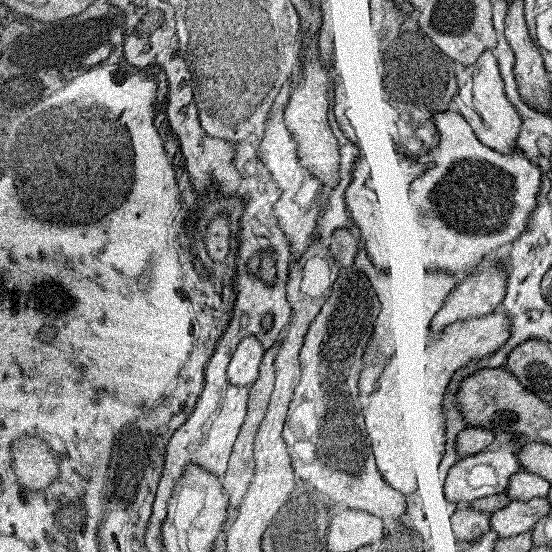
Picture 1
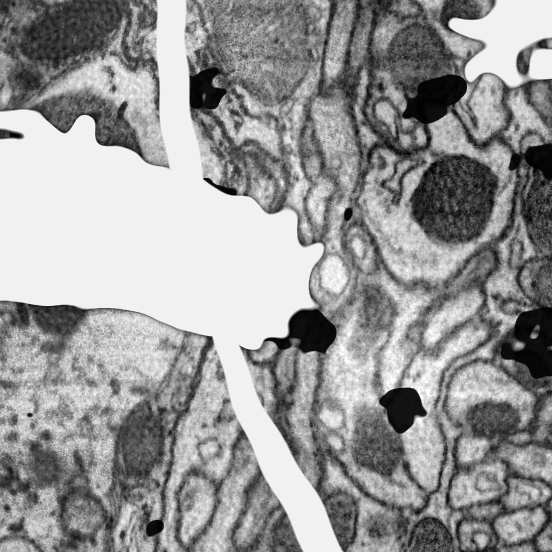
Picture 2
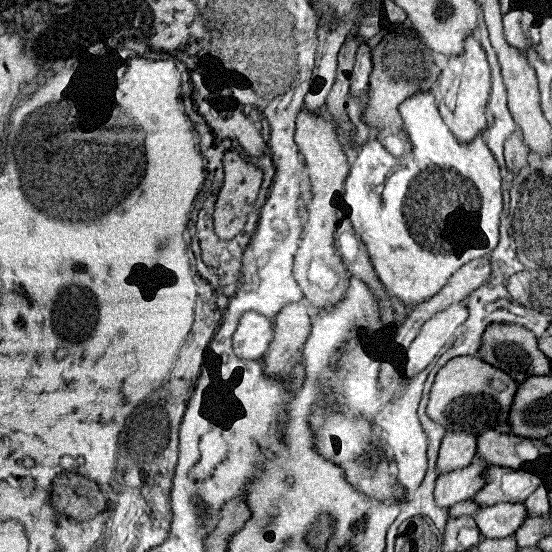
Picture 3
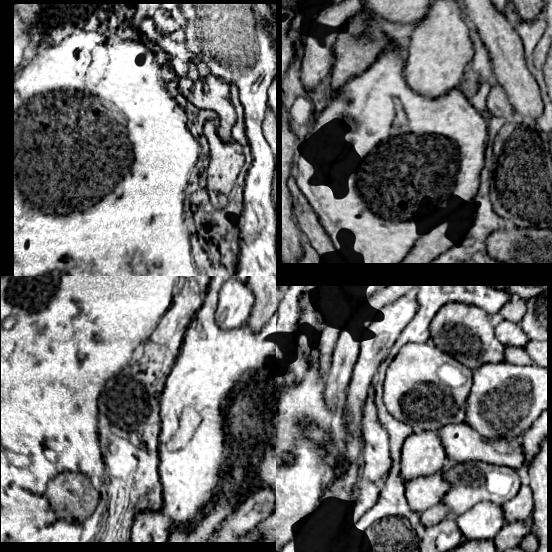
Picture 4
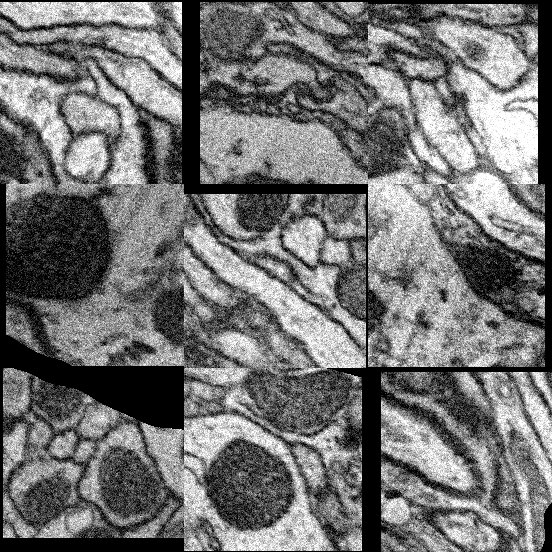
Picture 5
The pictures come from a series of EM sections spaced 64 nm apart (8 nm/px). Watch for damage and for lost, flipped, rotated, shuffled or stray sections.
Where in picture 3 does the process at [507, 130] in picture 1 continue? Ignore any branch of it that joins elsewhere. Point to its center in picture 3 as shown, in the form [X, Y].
[472, 67]

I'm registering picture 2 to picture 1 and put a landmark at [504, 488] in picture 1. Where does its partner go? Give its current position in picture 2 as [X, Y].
[508, 493]

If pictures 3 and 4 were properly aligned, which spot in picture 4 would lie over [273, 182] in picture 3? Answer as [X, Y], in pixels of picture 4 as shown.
[249, 165]

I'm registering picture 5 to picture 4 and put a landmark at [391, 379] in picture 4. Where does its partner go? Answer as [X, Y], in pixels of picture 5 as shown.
[226, 219]

